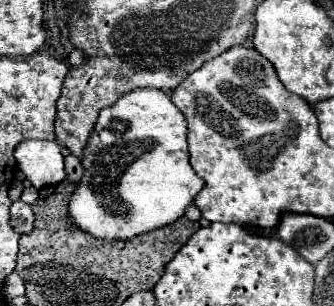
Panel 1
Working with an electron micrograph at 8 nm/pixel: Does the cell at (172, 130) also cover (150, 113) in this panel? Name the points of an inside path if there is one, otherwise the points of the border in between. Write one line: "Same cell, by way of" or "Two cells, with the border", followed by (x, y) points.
Same cell, by way of (149, 127)

